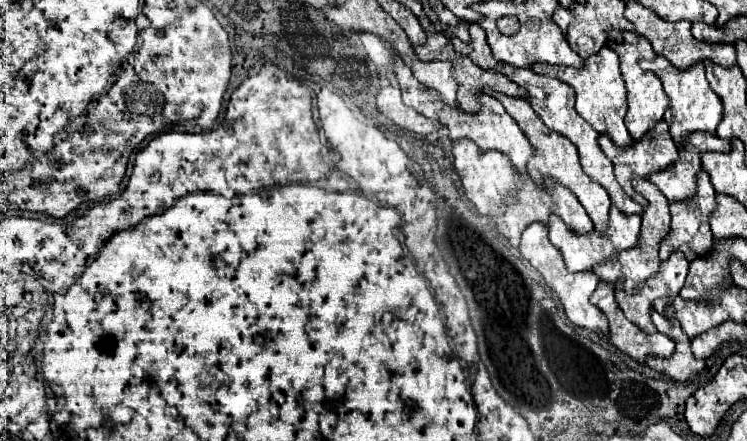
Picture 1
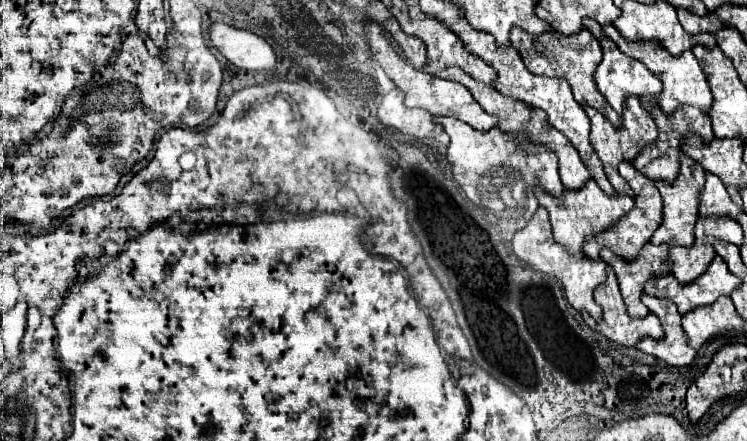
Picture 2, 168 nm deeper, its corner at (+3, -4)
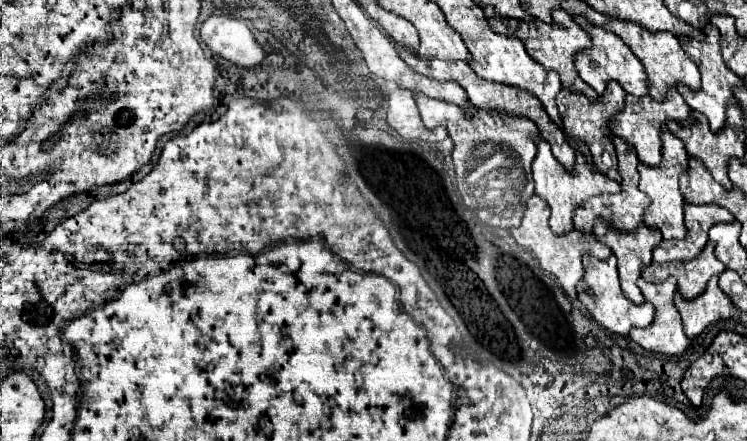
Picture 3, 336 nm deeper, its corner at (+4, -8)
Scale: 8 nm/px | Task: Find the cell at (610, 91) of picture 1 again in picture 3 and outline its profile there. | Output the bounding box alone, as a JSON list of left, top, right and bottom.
[487,8,597,100]

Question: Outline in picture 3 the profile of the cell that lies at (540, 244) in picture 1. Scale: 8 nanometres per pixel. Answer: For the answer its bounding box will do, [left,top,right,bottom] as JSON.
[511,194,611,300]

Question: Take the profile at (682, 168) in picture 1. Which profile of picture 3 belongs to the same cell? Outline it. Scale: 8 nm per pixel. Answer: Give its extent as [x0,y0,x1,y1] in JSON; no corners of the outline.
[609,88,691,166]

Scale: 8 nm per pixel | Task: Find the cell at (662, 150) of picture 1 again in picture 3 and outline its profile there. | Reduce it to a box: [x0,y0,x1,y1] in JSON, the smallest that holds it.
[557,80,625,182]

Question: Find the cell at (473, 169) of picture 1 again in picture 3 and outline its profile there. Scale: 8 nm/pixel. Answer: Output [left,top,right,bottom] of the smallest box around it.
[415,94,537,230]

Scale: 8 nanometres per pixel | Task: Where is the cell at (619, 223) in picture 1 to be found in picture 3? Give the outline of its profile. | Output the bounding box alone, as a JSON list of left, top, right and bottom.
[533,134,621,234]

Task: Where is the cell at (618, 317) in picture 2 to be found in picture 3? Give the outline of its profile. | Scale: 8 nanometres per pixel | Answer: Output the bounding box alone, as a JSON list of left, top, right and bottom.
[577,254,655,336]

